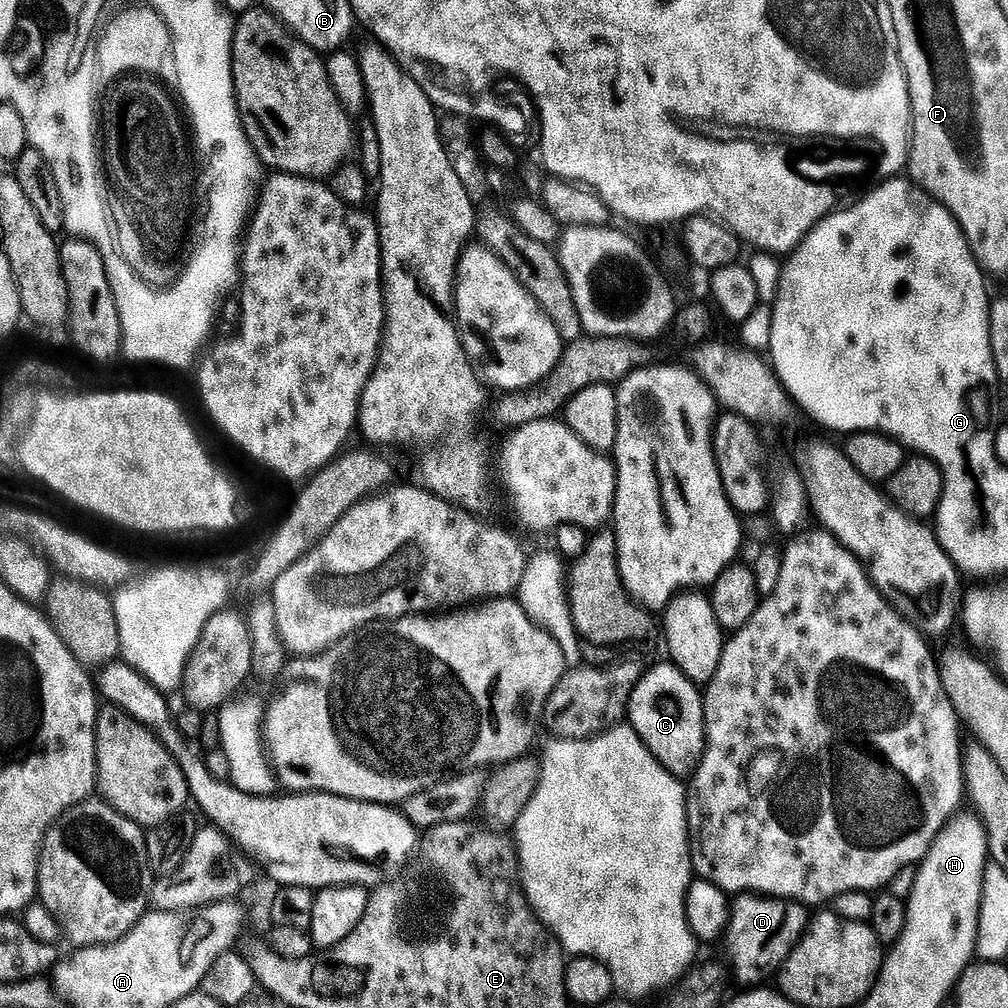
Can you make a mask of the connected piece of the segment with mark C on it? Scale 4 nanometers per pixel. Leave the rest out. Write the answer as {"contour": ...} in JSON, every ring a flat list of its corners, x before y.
{"contour":[[671,662,645,671,629,698,627,719,654,758,677,778,688,778,704,755,704,698,701,689]]}

